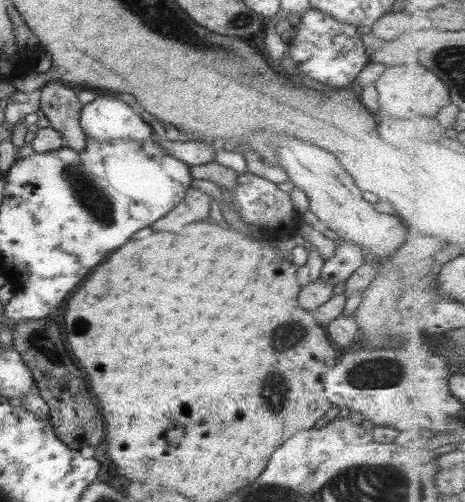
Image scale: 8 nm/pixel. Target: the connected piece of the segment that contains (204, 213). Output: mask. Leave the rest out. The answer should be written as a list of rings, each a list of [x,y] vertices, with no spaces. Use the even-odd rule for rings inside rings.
[[[187,188],[185,199],[174,207],[165,217],[153,223],[155,231],[183,231],[188,223],[210,219],[211,196],[198,188]]]

